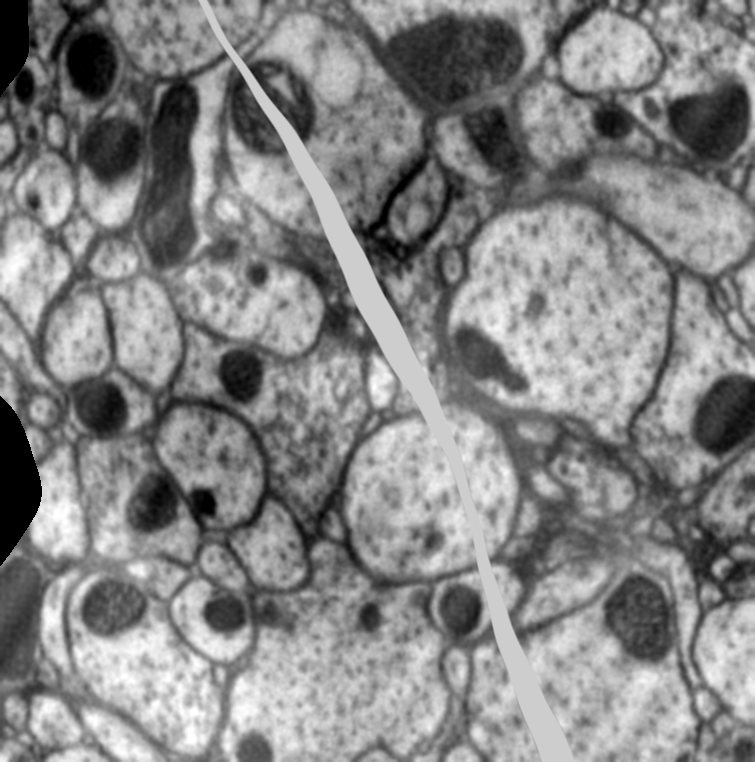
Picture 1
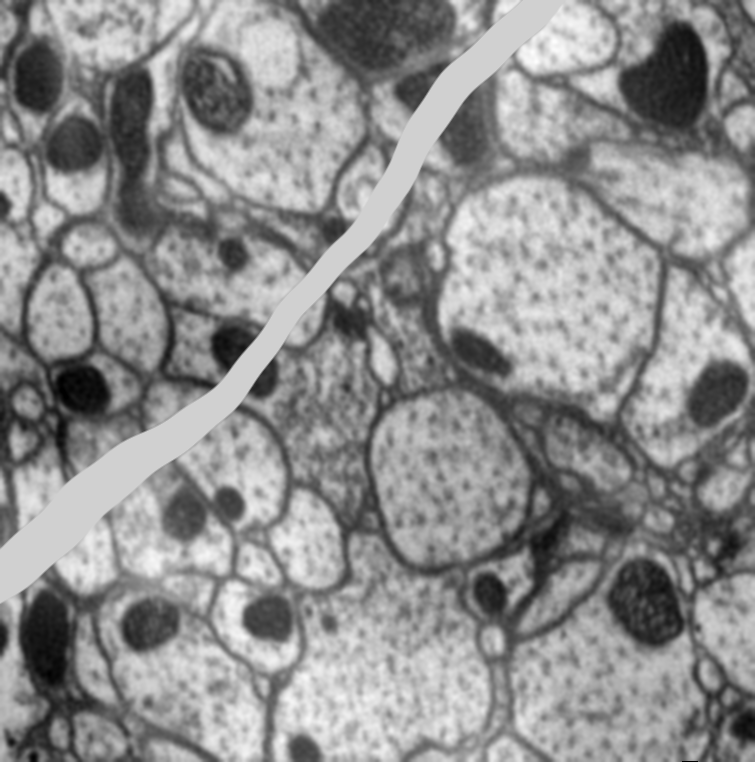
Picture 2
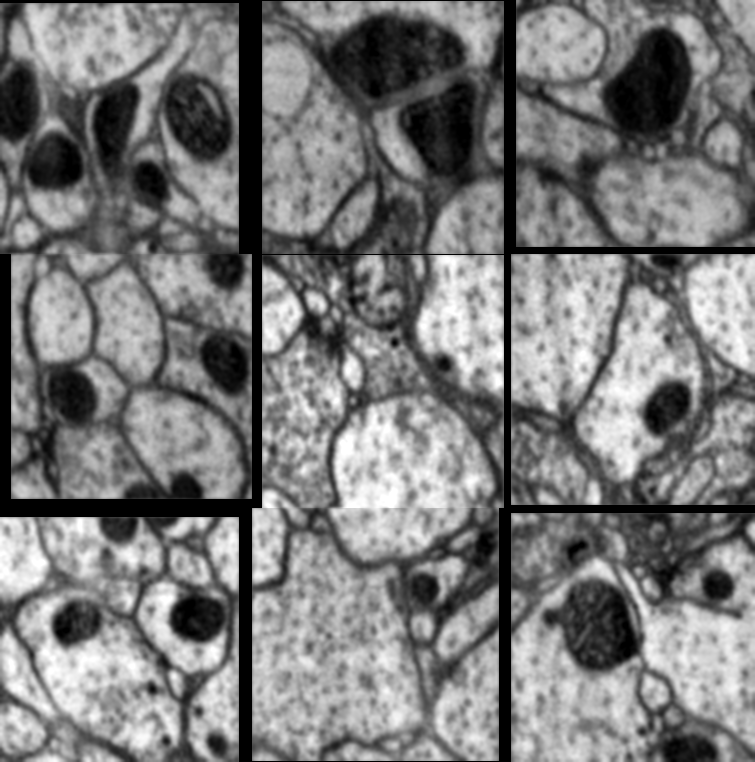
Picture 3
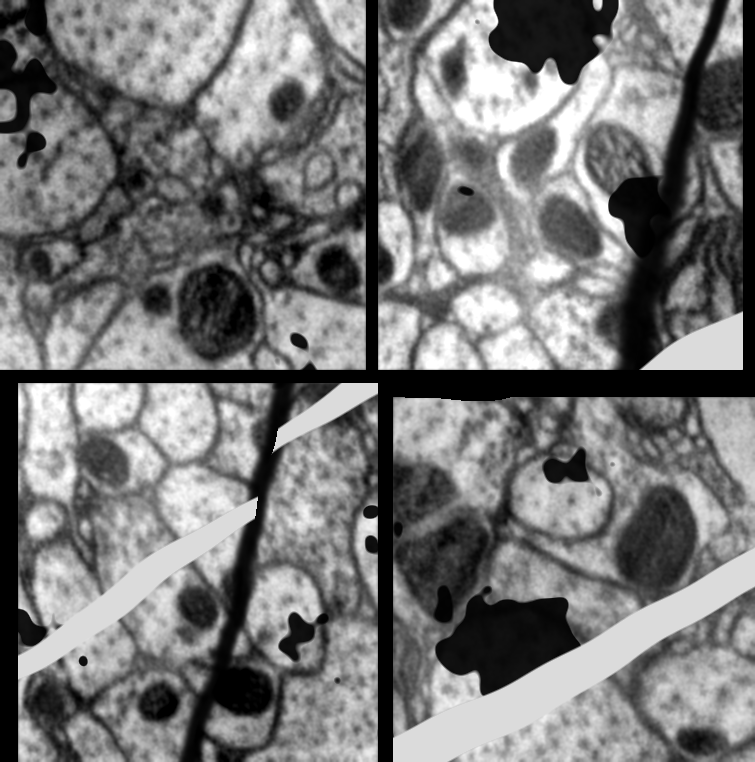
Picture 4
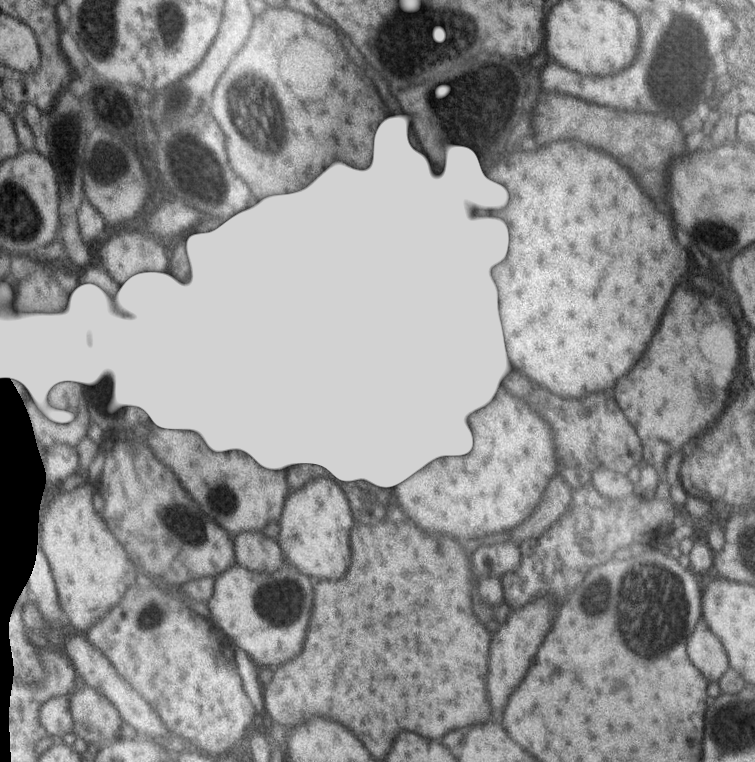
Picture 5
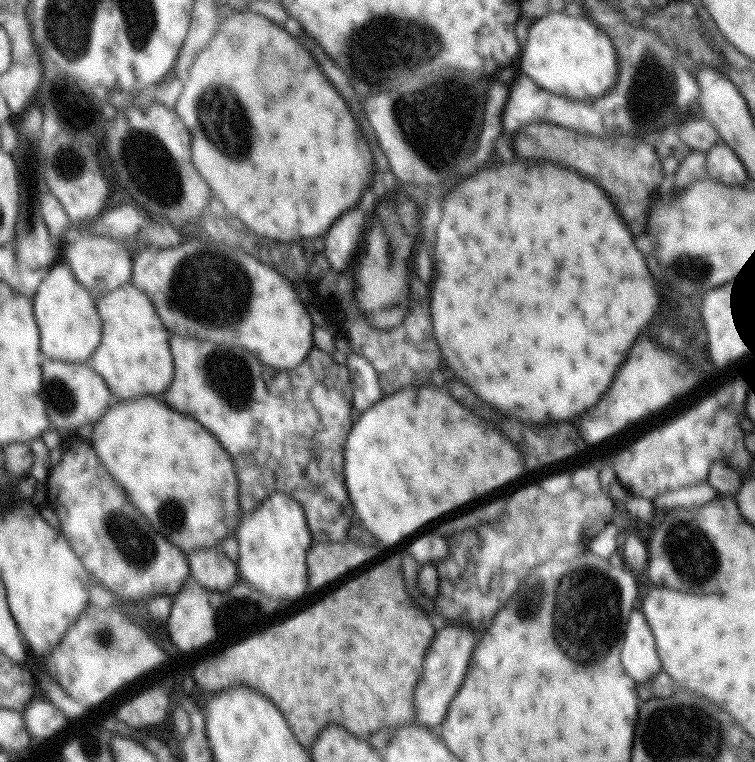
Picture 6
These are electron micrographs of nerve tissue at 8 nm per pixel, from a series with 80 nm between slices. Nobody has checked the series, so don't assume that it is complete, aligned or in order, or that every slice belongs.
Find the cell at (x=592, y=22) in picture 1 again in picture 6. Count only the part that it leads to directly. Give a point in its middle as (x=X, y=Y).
(x=566, y=56)

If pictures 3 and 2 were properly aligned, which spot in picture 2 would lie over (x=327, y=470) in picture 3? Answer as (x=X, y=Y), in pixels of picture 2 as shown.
(x=366, y=463)

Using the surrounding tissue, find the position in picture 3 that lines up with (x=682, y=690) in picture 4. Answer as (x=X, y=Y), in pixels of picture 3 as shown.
(x=658, y=200)

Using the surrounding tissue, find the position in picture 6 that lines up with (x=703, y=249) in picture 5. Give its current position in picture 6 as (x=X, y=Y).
(x=668, y=284)

